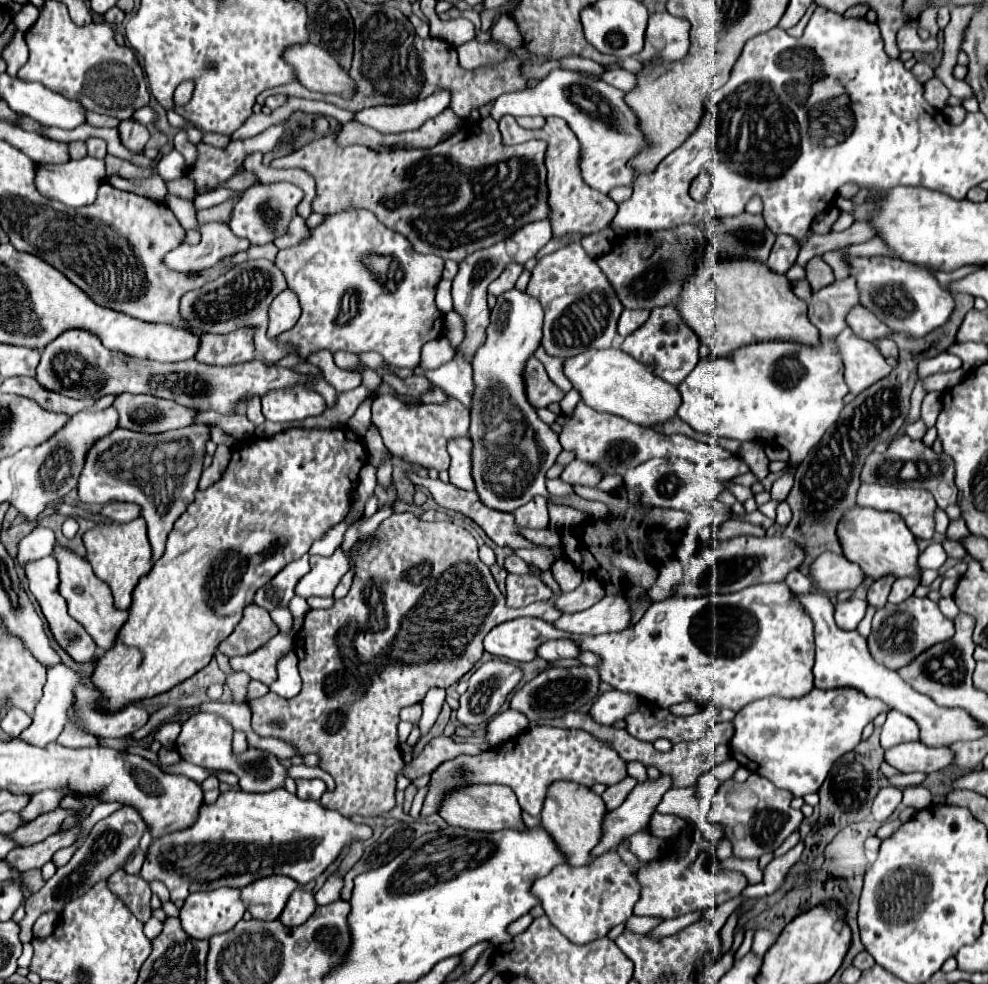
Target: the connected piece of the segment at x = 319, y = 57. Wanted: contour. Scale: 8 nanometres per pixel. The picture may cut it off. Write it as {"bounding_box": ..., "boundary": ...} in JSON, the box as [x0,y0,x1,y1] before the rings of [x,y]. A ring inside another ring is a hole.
{"bounding_box":[281,42,353,98],"boundary":[[[311,42],[285,48],[281,58],[295,70],[297,82],[307,90],[341,94],[343,98],[349,98],[349,92],[353,92],[353,80],[349,74],[341,72],[341,66],[333,60],[333,56],[329,56],[329,52]]]}

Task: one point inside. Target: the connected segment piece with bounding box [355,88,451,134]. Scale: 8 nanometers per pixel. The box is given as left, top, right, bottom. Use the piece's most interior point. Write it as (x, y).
(388, 119)

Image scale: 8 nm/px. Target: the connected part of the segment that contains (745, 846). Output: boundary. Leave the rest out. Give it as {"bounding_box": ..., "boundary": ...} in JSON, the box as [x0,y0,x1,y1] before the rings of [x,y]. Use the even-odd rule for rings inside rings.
{"bounding_box":[717,774,803,860],"boundary":[[[751,774],[743,784],[725,782],[723,790],[719,790],[717,794],[717,824],[721,824],[725,832],[729,832],[727,840],[733,844],[733,854],[751,860],[779,848],[803,820],[801,810],[793,810],[789,806],[791,800],[793,796],[789,796],[789,792],[775,788],[771,780],[765,780],[757,774]]]}

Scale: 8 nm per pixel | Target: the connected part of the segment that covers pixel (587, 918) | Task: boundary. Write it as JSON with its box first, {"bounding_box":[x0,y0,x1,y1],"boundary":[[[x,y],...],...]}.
{"bounding_box":[533,850,641,944],"boundary":[[[617,850],[599,856],[587,866],[557,866],[549,876],[535,880],[533,894],[541,898],[547,918],[575,944],[587,944],[607,936],[607,932],[631,918],[633,906],[641,898],[637,870],[621,860]]]}

